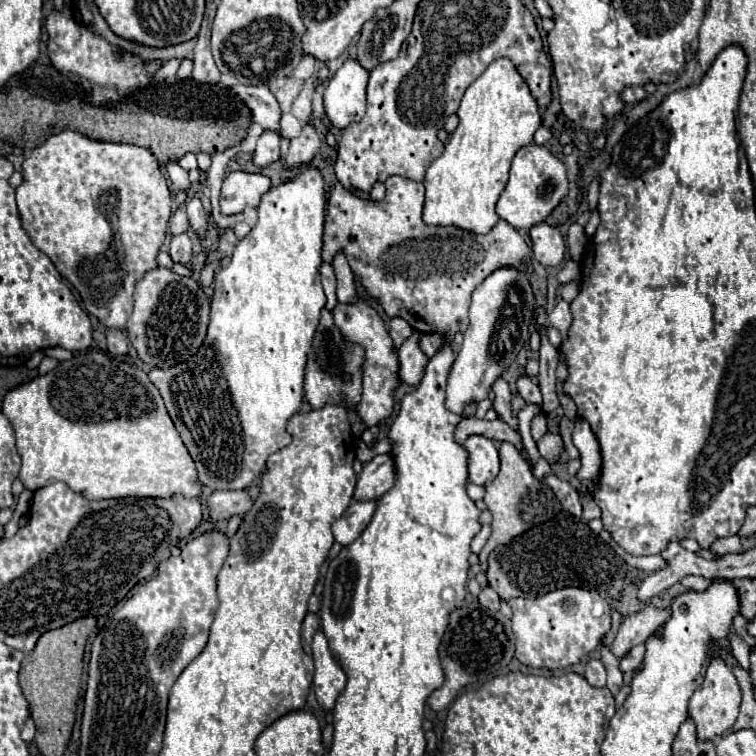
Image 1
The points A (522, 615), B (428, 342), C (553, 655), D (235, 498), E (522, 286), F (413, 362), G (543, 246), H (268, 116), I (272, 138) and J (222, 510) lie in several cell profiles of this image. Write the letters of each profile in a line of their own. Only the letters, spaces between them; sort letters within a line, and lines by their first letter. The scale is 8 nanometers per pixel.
A C
B
D J
E
F
G
H
I

